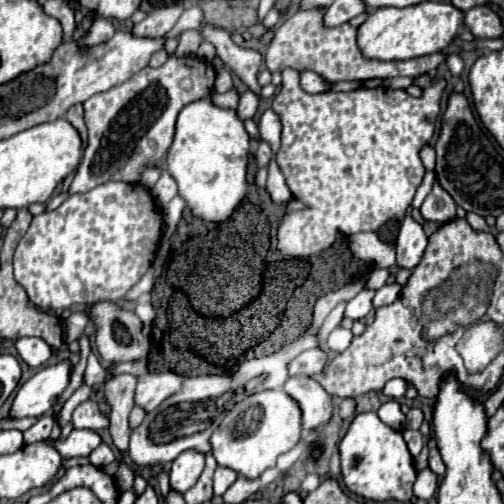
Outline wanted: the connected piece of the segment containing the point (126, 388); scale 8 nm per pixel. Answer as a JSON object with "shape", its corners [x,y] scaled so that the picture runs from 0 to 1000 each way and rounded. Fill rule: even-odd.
{"shape":[[[256,740],[228,744],[220,756],[208,760],[208,792],[220,804],[216,855],[224,863],[224,883],[236,887],[240,895],[252,891],[252,883],[256,883],[260,851],[256,851],[252,827],[256,827],[256,815],[268,800],[264,796],[268,792],[268,764],[272,764],[272,748],[256,744]]]}

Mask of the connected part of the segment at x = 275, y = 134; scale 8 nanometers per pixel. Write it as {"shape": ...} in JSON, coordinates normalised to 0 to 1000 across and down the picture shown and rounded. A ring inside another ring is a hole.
{"shape":[[[530,216],[514,236],[514,268],[522,280],[530,280],[538,288],[542,300],[554,296],[558,256],[562,256],[562,248],[554,240],[554,228],[542,216]]]}

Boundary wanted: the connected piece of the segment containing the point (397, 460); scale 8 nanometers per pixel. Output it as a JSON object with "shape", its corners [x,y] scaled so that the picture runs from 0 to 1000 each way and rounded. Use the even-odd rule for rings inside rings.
{"shape":[[[712,819],[696,839],[688,863],[673,887],[681,954],[704,982],[736,994],[796,994],[808,998],[819,986],[819,958],[827,950],[819,907],[800,875],[796,855],[764,843],[748,819]]]}

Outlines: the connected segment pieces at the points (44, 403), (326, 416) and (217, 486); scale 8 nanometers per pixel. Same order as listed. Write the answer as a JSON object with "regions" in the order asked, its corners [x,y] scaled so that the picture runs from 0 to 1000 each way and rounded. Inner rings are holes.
{"regions":[[[[137,716],[85,728],[81,736],[73,736],[34,776],[22,815],[18,815],[18,831],[89,823],[105,808],[113,788],[129,776],[137,760],[137,744],[141,744]]],[[[573,748],[565,776],[593,800],[601,819],[601,851],[625,855],[657,835],[657,784],[617,748]]],[[[431,927],[427,931],[427,946],[423,946],[423,970],[427,970],[427,982],[442,982],[450,974],[450,966],[470,950],[470,938],[462,931],[442,931],[442,927]]]]}

